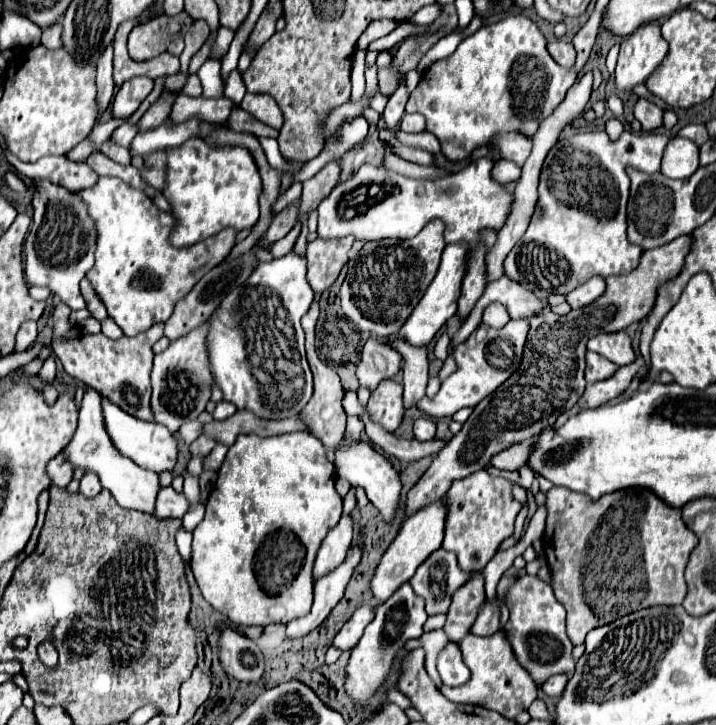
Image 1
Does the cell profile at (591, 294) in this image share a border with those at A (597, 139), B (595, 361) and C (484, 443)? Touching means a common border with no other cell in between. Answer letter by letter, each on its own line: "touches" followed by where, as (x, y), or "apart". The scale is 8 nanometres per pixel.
A: touches (585, 282)
B: apart
C: touches (593, 300)

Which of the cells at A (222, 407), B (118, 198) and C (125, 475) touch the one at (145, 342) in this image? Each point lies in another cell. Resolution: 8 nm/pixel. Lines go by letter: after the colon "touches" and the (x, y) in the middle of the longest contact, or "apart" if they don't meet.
A: apart
B: touches (143, 331)
C: touches (95, 389)

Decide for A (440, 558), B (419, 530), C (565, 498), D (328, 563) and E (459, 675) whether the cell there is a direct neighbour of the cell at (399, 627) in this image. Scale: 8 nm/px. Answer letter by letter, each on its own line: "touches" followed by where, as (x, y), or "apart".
A: touches (419, 597)
B: touches (392, 593)
C: apart
D: apart
E: apart

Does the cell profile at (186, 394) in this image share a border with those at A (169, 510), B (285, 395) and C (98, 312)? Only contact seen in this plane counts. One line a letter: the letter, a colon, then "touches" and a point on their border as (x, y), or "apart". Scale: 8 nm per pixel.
A: apart
B: touches (207, 354)
C: apart

